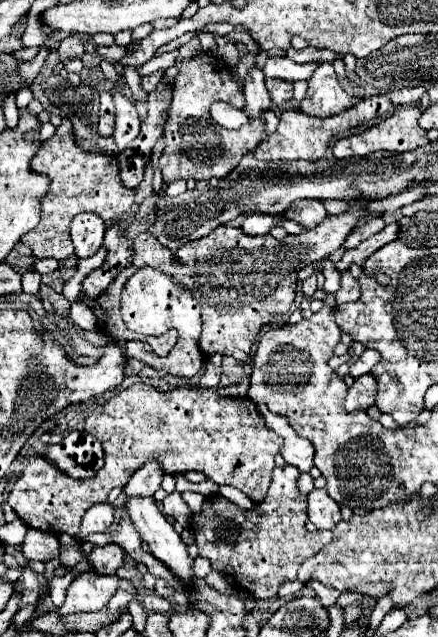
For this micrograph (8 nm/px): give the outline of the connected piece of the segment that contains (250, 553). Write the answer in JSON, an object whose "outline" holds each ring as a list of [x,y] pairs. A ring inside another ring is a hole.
{"outline":[[[276,467],[266,499],[254,509],[240,511],[222,495],[210,495],[204,501],[202,511],[192,517],[198,555],[210,559],[214,569],[228,573],[236,585],[258,599],[276,597],[280,583],[294,581],[298,567],[332,539],[330,531],[308,531],[308,503],[306,495],[298,489],[298,477],[300,471],[296,467]]]}

